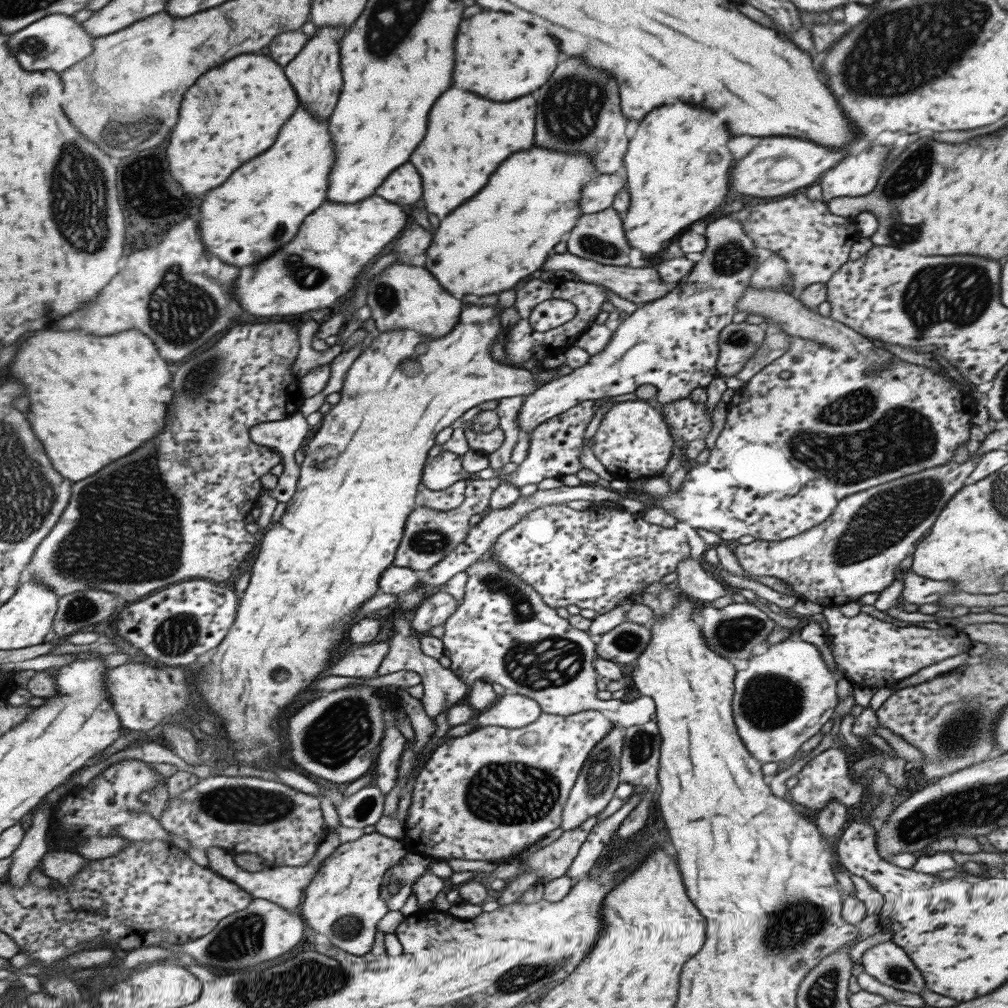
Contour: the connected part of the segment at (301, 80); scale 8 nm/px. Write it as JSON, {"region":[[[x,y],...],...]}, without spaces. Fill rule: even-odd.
{"region":[[[315,26],[315,36],[311,38],[311,44],[307,42],[303,50],[289,61],[283,68],[285,76],[291,84],[291,88],[297,94],[299,104],[317,120],[328,120],[329,115],[334,109],[340,90],[342,87],[342,76],[340,72],[339,39],[347,32],[343,26]]]}

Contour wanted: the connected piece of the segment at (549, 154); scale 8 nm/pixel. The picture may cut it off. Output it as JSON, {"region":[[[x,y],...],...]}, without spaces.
{"region":[[[533,146],[529,152],[513,154],[497,166],[479,194],[471,196],[465,204],[447,214],[445,222],[439,222],[433,232],[431,246],[425,250],[424,270],[433,274],[439,286],[449,294],[475,294],[481,298],[513,288],[523,280],[523,276],[541,270],[551,246],[555,246],[573,228],[581,216],[579,191],[589,178],[596,175],[591,158],[583,152],[555,152]]]}

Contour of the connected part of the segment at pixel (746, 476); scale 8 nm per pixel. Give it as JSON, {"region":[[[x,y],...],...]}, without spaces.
{"region":[[[796,337],[791,338],[782,355],[754,374],[745,382],[743,388],[734,390],[731,400],[726,404],[723,428],[719,432],[705,463],[689,464],[677,491],[668,491],[665,494],[660,494],[660,497],[659,495],[652,495],[652,498],[651,495],[648,498],[645,496],[645,500],[649,500],[657,508],[663,508],[676,521],[686,523],[693,529],[703,528],[703,530],[714,532],[724,543],[738,542],[741,536],[745,538],[747,535],[754,540],[783,541],[785,538],[792,538],[796,534],[801,534],[801,532],[805,532],[812,526],[823,522],[832,513],[836,504],[849,494],[867,490],[871,486],[901,478],[901,476],[907,476],[907,474],[921,472],[925,468],[935,468],[935,466],[943,466],[943,464],[950,462],[957,446],[963,446],[969,438],[969,428],[972,425],[971,418],[975,416],[974,407],[975,403],[971,395],[957,390],[951,384],[951,380],[947,380],[941,372],[935,374],[931,368],[909,364],[905,360],[894,357],[879,372],[875,372],[875,374],[867,372],[865,374],[855,360],[841,357],[835,350],[827,348],[825,344]]]}

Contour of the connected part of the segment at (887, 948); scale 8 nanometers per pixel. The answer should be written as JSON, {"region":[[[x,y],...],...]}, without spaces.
{"region":[[[891,940],[867,947],[861,955],[860,965],[863,972],[891,988],[918,995],[925,989],[919,970],[906,952]]]}

